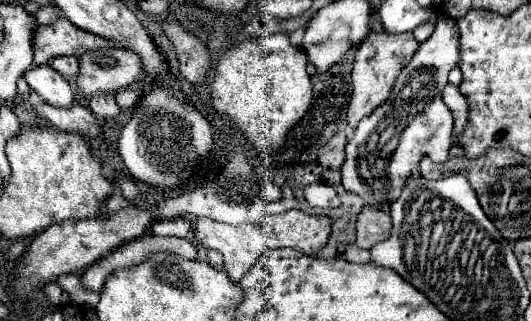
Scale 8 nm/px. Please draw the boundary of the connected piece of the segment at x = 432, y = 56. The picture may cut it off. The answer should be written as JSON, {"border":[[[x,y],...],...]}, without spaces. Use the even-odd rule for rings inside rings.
{"border":[[[445,18],[439,20],[433,34],[441,36],[431,36],[419,46],[417,54],[397,78],[387,104],[377,108],[373,116],[361,120],[353,138],[347,142],[347,160],[341,168],[343,188],[361,196],[367,206],[379,208],[393,204],[393,200],[401,196],[405,182],[417,170],[421,158],[429,158],[435,164],[449,160],[449,150],[453,146],[453,116],[441,100],[441,90],[447,84],[447,74],[459,64],[457,26],[451,18]],[[415,58],[421,70],[415,70]]]}

